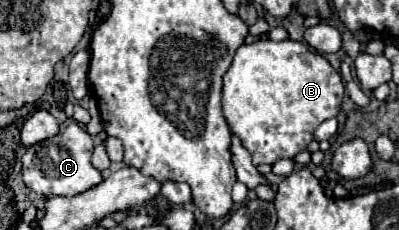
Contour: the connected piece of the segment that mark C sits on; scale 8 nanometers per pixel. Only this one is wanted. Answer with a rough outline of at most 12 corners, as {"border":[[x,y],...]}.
{"border":[[77,123],[27,149],[23,183],[45,197],[103,181]]}

